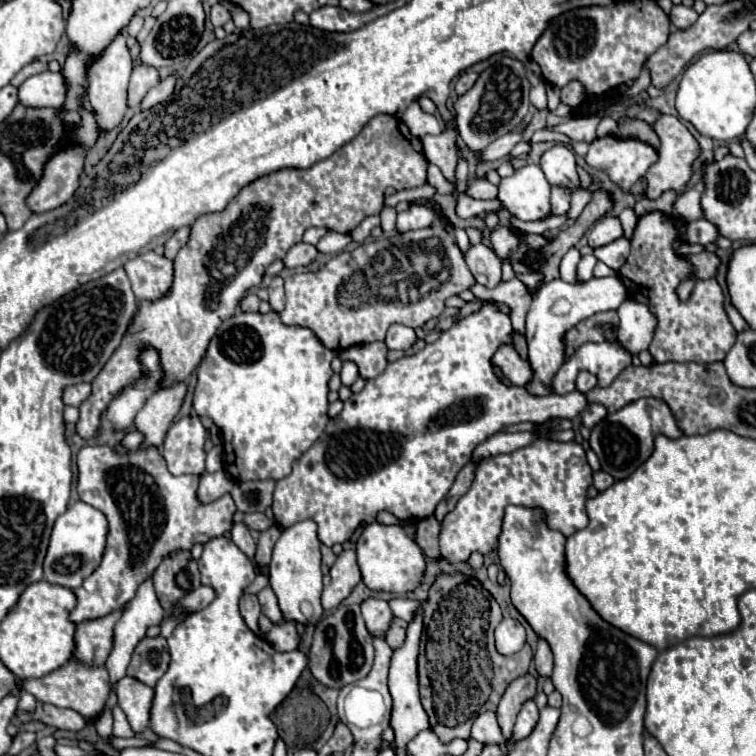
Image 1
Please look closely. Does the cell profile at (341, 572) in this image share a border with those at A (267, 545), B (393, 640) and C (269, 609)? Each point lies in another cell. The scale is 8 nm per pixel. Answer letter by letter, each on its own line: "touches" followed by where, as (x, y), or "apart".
A: apart
B: apart
C: apart

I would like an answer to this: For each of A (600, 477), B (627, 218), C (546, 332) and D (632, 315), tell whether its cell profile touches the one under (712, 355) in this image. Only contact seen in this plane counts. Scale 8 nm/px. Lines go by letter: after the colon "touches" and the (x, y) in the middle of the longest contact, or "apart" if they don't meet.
A: apart
B: touches (634, 229)
C: touches (618, 277)
D: touches (654, 315)

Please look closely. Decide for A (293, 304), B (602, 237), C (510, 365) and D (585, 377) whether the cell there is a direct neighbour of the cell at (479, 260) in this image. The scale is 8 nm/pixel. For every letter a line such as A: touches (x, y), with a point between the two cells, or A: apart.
A: touches (468, 266)
B: apart
C: apart
D: apart

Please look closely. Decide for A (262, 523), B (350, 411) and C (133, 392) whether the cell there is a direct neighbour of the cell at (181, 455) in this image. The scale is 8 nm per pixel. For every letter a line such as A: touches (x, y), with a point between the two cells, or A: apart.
A: apart
B: apart
C: apart

